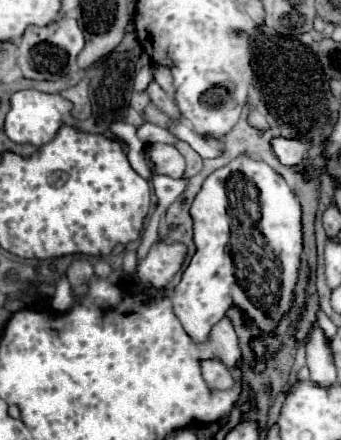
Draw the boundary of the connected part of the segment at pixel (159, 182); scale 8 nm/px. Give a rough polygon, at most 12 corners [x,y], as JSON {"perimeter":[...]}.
{"perimeter":[[154,175],[158,207],[162,215],[188,185],[184,177]]}

